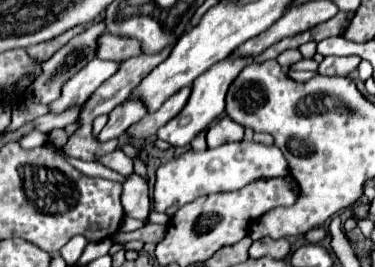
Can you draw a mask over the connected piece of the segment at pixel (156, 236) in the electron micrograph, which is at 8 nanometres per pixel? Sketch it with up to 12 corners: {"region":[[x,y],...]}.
{"region":[[146,224],[140,230],[120,232],[118,240],[142,240],[156,244],[164,238],[160,224]]}

